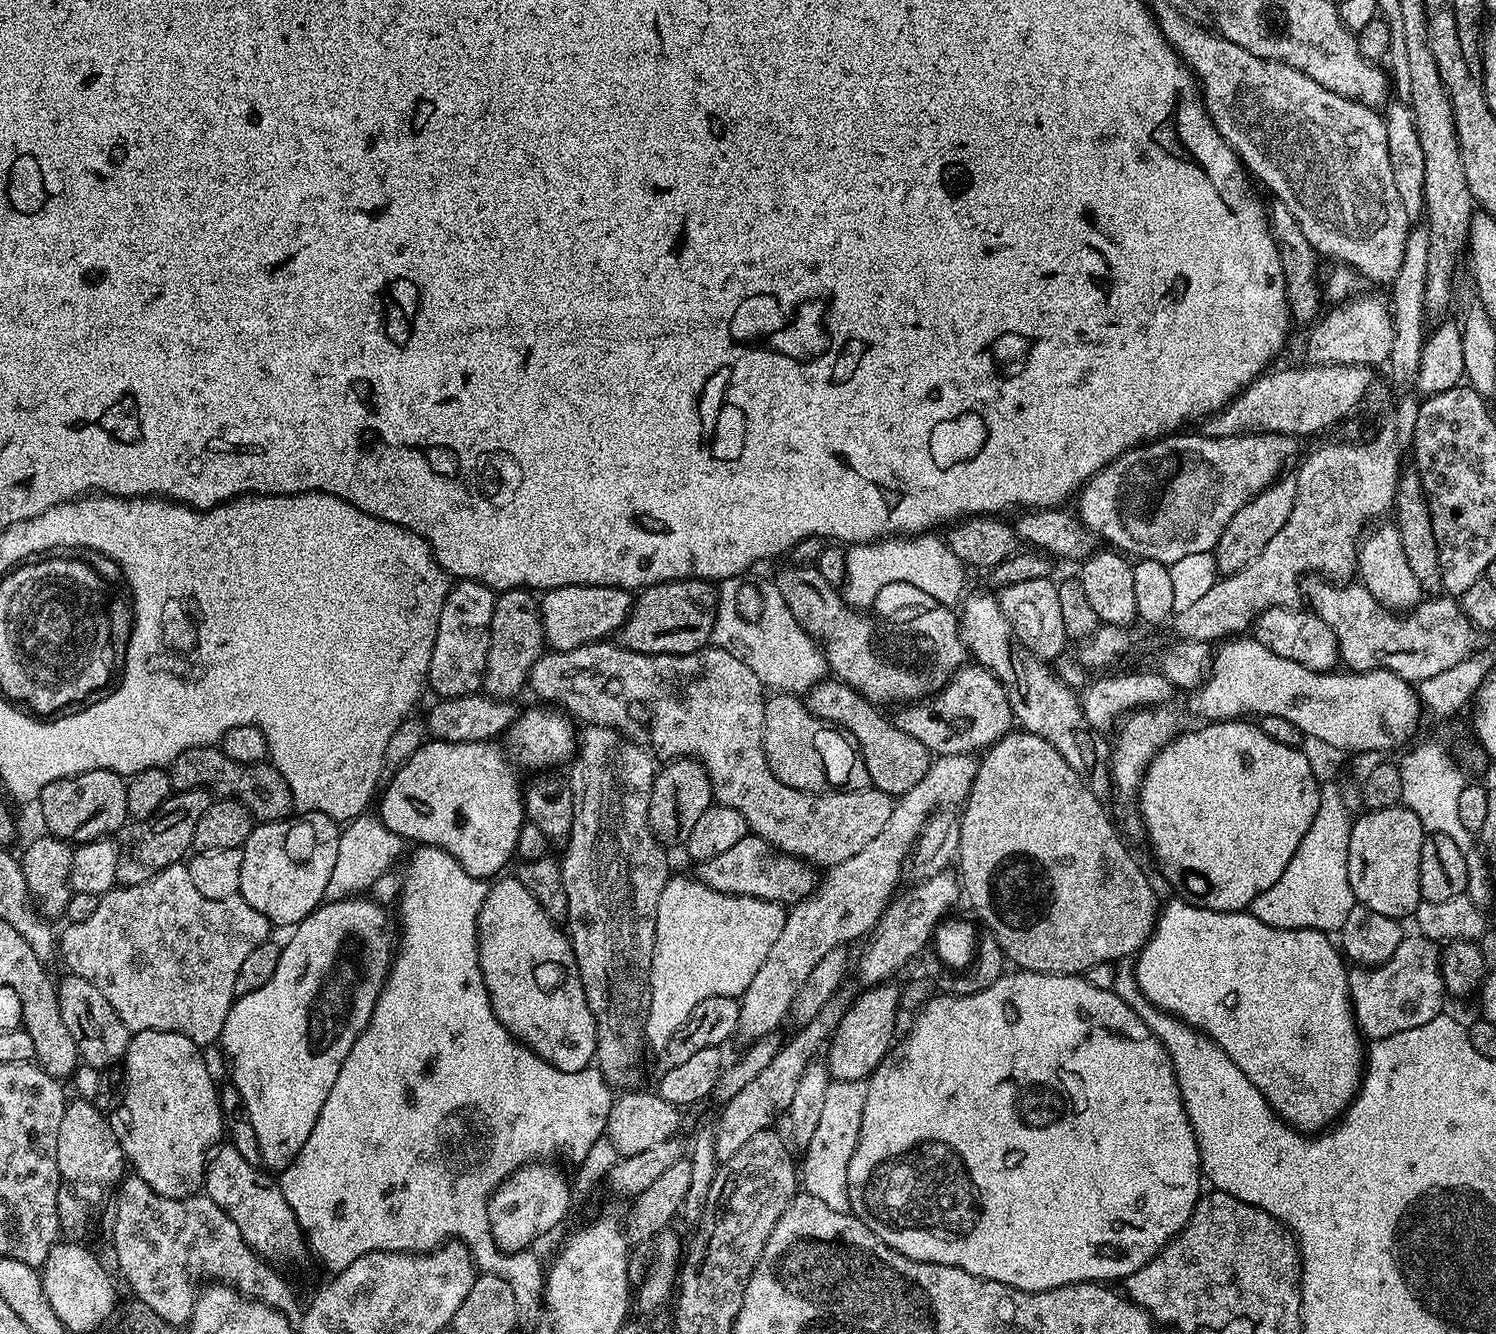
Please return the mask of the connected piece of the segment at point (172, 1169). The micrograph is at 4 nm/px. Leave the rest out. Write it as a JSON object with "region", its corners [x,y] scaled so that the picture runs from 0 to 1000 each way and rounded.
{"region":[[[98,772],[90,774],[86,779],[86,789],[82,795],[83,822],[79,825],[77,831],[80,839],[78,852],[80,855],[88,878],[98,885],[106,897],[117,900],[124,900],[125,897],[132,896],[136,891],[139,867],[148,857],[150,848],[150,837],[147,836],[146,813],[142,810],[142,804],[134,789],[136,789],[134,783],[122,775]]]}

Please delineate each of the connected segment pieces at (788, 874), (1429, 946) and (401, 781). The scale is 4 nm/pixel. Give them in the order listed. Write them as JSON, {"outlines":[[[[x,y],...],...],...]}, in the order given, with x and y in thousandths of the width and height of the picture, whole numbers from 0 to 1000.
{"outlines":[[[[502,625],[497,627],[493,633],[488,634],[483,640],[469,645],[465,651],[471,666],[485,672],[508,672],[528,679],[545,668],[547,662],[543,648],[532,642],[519,637],[516,633]]],[[[949,700],[939,701],[932,715],[920,726],[904,725],[901,730],[901,747],[904,750],[904,759],[906,762],[906,769],[910,777],[915,780],[929,778],[929,775],[937,772],[945,772],[945,769],[953,769],[956,763],[963,761],[963,756],[967,750],[965,734],[963,729],[964,711],[961,705],[954,705]]],[[[287,554],[265,579],[261,579],[262,585],[256,588],[253,606],[254,615],[271,630],[279,630],[279,633],[298,637],[315,657],[333,656],[339,649],[340,644],[343,644],[346,622],[352,617],[349,585],[348,588],[333,558],[328,555],[298,556]]]]}

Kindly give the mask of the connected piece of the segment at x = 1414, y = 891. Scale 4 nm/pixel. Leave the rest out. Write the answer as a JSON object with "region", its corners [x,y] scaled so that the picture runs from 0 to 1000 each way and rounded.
{"region":[[[938,604],[912,608],[912,612],[906,612],[902,622],[902,640],[901,641],[901,657],[902,667],[906,678],[912,678],[921,685],[938,690],[939,687],[943,687],[949,678],[949,665],[948,664],[948,643],[951,643],[951,631],[953,622],[948,616],[948,610]]]}

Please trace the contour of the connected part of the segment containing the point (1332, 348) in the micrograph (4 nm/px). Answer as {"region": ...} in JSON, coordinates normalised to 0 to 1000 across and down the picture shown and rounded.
{"region":[[[907,220],[896,227],[888,238],[880,239],[874,247],[874,270],[877,274],[882,273],[924,274],[928,269],[932,247],[928,229],[920,222]]]}

